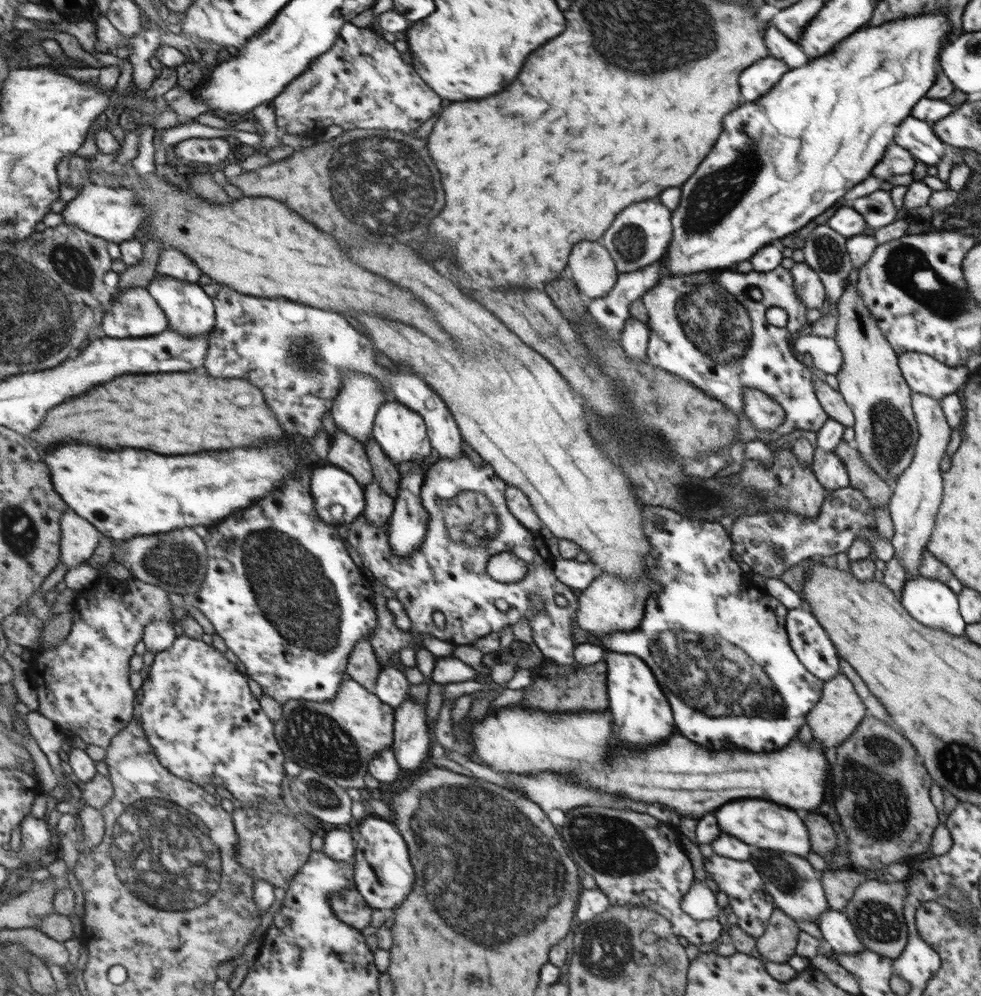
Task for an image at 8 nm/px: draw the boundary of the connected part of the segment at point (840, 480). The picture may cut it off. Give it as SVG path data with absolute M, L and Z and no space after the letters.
M816 451L811 467L819 477L820 484L830 492L851 486L845 462L834 452Z

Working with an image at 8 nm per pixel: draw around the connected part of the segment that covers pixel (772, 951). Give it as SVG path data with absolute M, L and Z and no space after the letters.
M775 907L764 934L756 938L757 949L766 962L786 963L798 948L799 936L800 930L795 920Z

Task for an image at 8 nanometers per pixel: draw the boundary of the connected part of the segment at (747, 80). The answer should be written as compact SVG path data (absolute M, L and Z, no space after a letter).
M772 55L760 59L758 64L754 63L748 72L744 72L744 76L740 76L740 84L744 84L744 102L752 102L766 95L789 70L790 65L786 61L779 57L772 58Z

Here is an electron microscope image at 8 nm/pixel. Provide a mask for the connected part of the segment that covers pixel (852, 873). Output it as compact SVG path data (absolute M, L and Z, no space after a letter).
M855 869L824 870L824 892L830 908L844 912L848 900L854 896L856 887L866 880L865 875Z

